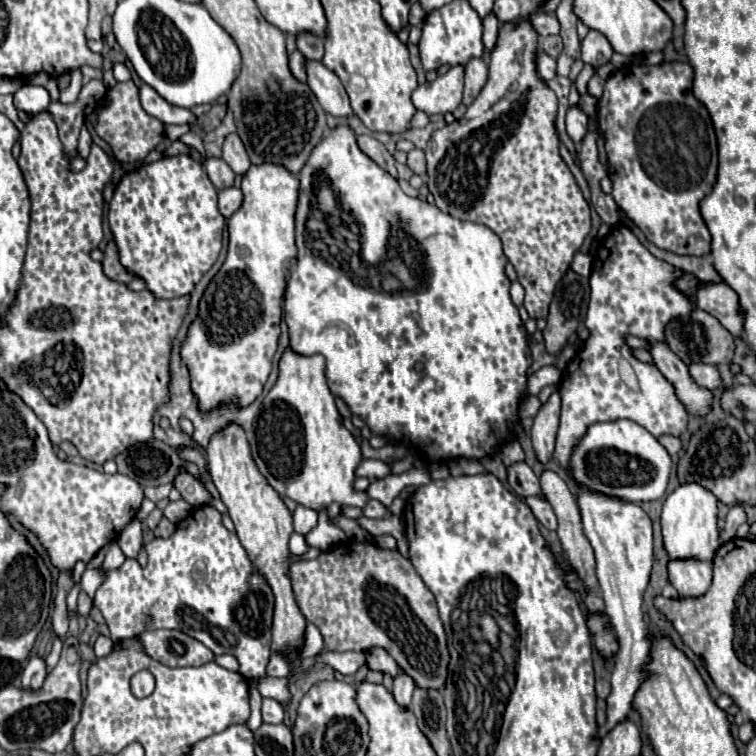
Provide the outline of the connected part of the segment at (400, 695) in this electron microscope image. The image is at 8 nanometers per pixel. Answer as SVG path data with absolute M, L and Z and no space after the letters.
M402 671L394 677L394 699L402 705L402 707L410 707L410 701L412 701L412 691L414 691L416 683L412 683L412 677L410 675L404 675Z

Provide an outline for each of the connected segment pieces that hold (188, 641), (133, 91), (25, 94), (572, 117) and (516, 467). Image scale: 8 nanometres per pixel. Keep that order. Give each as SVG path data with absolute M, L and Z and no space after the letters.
M158 629L146 631L140 635L144 649L156 661L168 667L186 667L186 665L202 665L214 659L214 653L202 645L200 641L188 637L182 631Z
M126 81L126 83L116 83L116 87L112 87L108 91L106 101L98 113L96 133L112 147L112 151L120 163L134 163L134 161L146 157L162 141L164 123L150 117L142 109L140 97L138 97L138 87L134 85L134 81Z
M22 85L14 93L14 107L26 113L40 113L48 107L48 103L50 103L50 95L40 85Z
M578 105L568 107L568 113L566 113L566 131L568 131L568 135L572 137L572 141L576 145L580 145L580 141L586 135L586 129L588 129L586 123L588 123L588 117L586 117L586 113Z
M524 461L512 463L510 467L506 467L506 473L508 473L508 485L518 497L530 497L542 493L538 477Z

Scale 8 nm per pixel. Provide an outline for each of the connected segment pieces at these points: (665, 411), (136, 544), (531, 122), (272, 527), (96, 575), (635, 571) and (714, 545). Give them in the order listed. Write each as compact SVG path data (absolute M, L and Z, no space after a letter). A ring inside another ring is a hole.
M614 225L600 243L598 253L600 255L596 255L592 263L590 303L584 319L590 337L576 351L560 379L562 415L554 459L558 459L566 471L570 471L570 457L576 443L586 435L592 423L632 419L654 437L682 435L688 425L688 413L676 399L674 387L654 365L638 361L626 343L628 333L652 341L664 341L664 327L672 319L684 317L694 309L690 297L674 287L674 281L684 271L654 257L626 225ZM622 357L628 359L636 373L638 391L630 389L620 379L618 365Z
M132 519L132 523L128 523L124 531L120 531L120 535L116 537L116 543L120 545L126 557L136 557L138 551L142 549L142 521Z
M528 15L512 23L502 23L488 61L488 83L462 119L434 131L426 149L426 161L428 189L434 195L436 207L456 219L482 223L500 235L504 255L514 265L518 281L526 291L524 307L528 315L532 319L546 319L556 283L568 271L574 253L590 233L590 207L574 175L560 157L556 131L558 99L536 71L536 51L538 33Z
M228 423L224 429L214 433L210 437L206 453L208 453L208 473L212 475L212 481L218 487L220 497L230 511L230 517L236 525L238 539L248 551L256 569L262 575L266 575L274 591L276 607L274 607L274 623L272 623L272 651L298 647L304 639L306 619L296 605L290 577L288 577L288 555L290 555L288 539L294 531L292 513L288 511L280 493L264 479L264 475L260 475L250 453L246 431L240 425Z
M86 569L81 577L80 586L81 590L85 591L89 597L93 600L96 593L96 589L104 581L104 573L98 569Z
M578 485L578 507L582 513L584 535L594 549L596 577L606 603L606 613L610 615L620 641L620 651L612 671L612 693L606 699L608 721L598 731L598 737L604 737L616 723L624 721L632 713L634 693L646 677L642 665L650 659L650 627L646 623L646 613L642 611L642 593L652 569L652 523L640 505L612 499L612 495L600 495L584 485Z
M698 483L678 485L666 499L662 511L662 533L664 545L670 559L698 557L712 561L718 549L718 499Z

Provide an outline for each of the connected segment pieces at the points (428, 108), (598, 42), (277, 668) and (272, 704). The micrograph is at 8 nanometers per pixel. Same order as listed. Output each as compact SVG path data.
M464 65L450 67L448 73L438 75L432 83L418 85L412 93L412 103L416 109L434 115L454 111L462 103L464 89Z
M590 29L582 41L582 61L598 67L598 65L608 63L612 53L614 53L614 49L608 43L608 39L604 35L600 35L600 31Z
M272 653L268 663L268 675L288 675L288 669L290 669L288 659L280 653Z
M262 699L262 721L264 723L282 723L284 709L276 699Z

